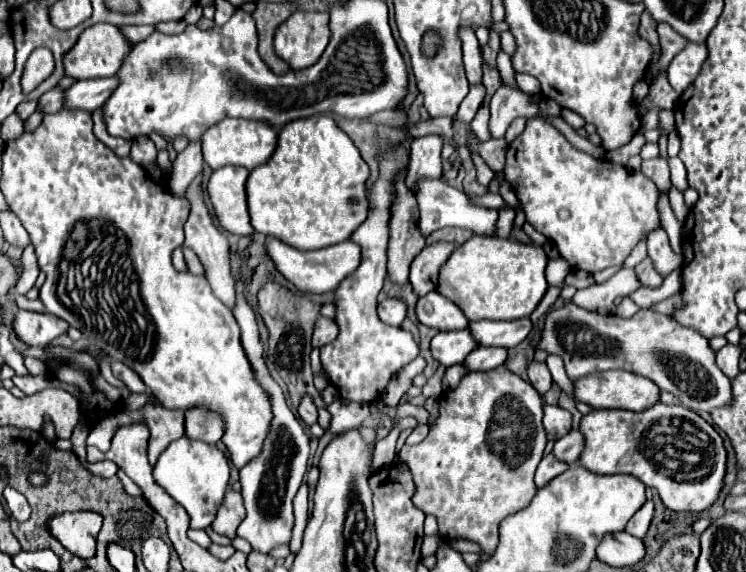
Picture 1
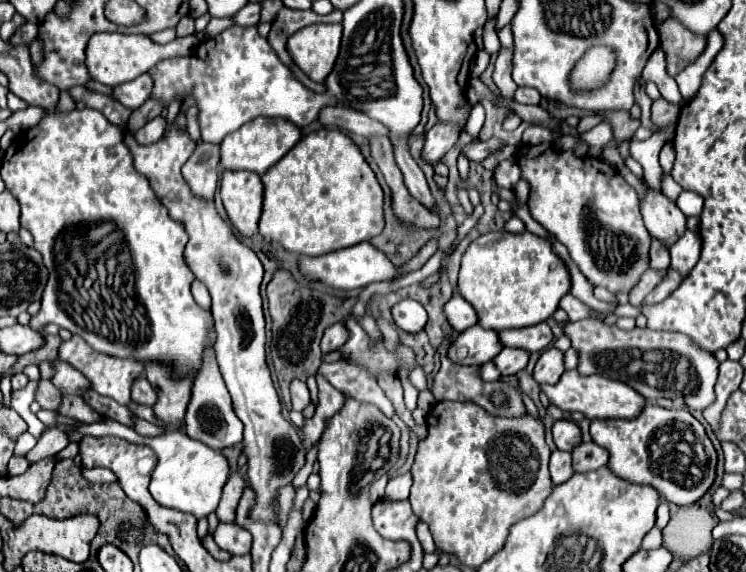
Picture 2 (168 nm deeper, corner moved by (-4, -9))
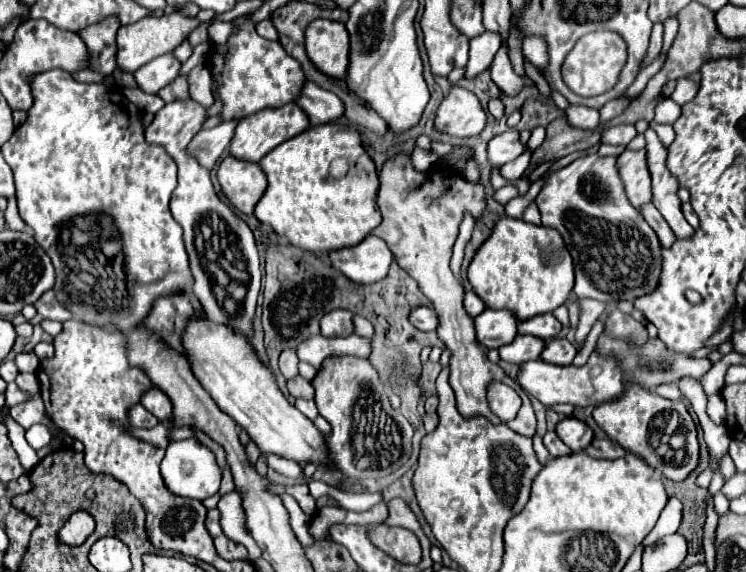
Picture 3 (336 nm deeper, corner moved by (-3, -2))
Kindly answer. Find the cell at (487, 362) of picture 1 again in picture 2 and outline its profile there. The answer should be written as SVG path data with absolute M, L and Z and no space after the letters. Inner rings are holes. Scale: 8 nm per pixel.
M504 348L500 352L500 356L494 358L494 364L502 372L502 376L512 376L512 374L518 374L520 370L524 370L528 360L530 360L530 354L524 352L522 348Z

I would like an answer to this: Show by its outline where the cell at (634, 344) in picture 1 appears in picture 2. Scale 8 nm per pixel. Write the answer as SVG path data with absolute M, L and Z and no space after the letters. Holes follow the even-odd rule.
M588 318L588 320L578 320L578 322L566 322L564 326L566 336L570 336L572 340L572 348L580 352L580 364L578 364L578 372L584 376L590 374L600 374L612 380L620 380L624 384L628 384L630 388L634 388L638 394L642 394L646 398L646 402L656 402L658 398L670 398L670 400L678 400L682 398L684 404L692 410L704 410L714 402L714 384L718 378L718 362L710 352L702 352L700 348L696 348L688 336L684 334L674 334L674 332L656 332L656 330L640 330L634 328L630 332L620 330L616 326L606 326L604 322L596 320L596 318ZM646 376L656 376L652 382L646 380Z

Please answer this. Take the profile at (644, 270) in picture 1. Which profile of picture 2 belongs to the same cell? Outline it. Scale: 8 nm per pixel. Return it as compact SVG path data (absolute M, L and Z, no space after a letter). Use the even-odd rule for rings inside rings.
M652 240L652 246L650 246L650 268L656 268L656 270L666 270L670 266L670 254L668 254L668 248L660 242L660 240Z

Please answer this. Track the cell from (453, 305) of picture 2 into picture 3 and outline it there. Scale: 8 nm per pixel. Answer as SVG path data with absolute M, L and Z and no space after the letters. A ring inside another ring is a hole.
M467 291L465 297L463 297L463 307L465 311L471 315L471 317L477 317L479 313L485 311L485 303L473 293L473 291Z

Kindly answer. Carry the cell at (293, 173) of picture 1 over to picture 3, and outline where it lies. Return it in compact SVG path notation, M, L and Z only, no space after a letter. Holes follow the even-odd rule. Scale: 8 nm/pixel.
M335 123L309 127L287 145L275 149L275 153L269 153L259 165L267 175L269 187L255 207L255 217L285 235L295 247L305 251L351 247L361 243L381 223L377 207L379 177L353 127L345 129ZM337 157L347 159L349 169L357 169L359 175L349 171L341 179L331 177L329 165Z

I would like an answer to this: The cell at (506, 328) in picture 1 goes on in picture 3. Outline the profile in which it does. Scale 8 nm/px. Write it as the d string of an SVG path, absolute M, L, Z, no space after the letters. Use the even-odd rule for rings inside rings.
M551 313L537 315L537 317L531 317L527 321L517 323L519 335L533 335L533 337L539 337L543 341L553 339L559 331L561 331L561 323Z

